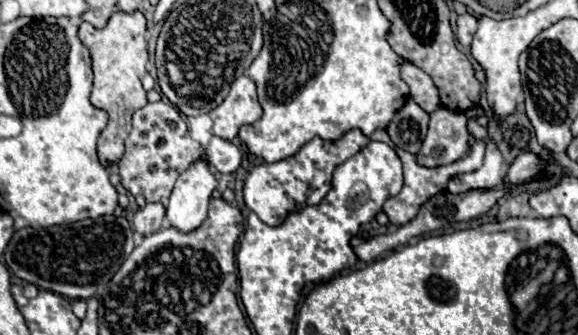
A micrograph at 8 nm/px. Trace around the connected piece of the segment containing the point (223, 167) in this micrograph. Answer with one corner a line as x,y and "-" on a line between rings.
216,136
210,140
210,144
206,146
206,150
202,154
206,154
210,164
222,174
236,172
242,162
242,150
234,142
220,140

